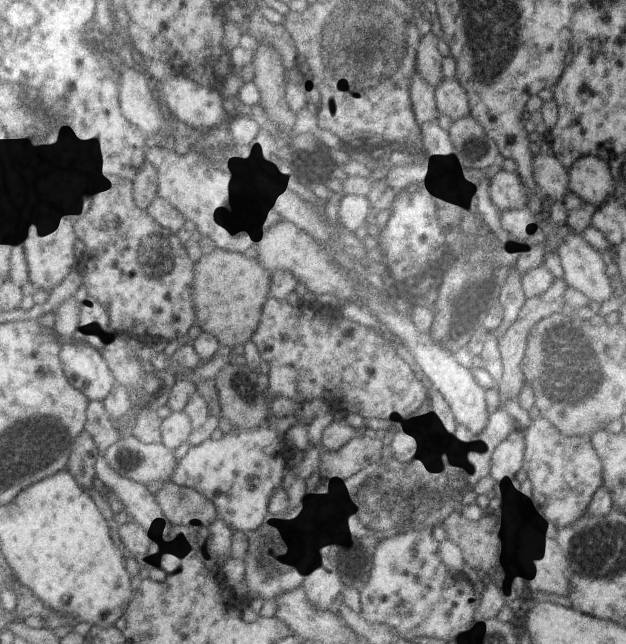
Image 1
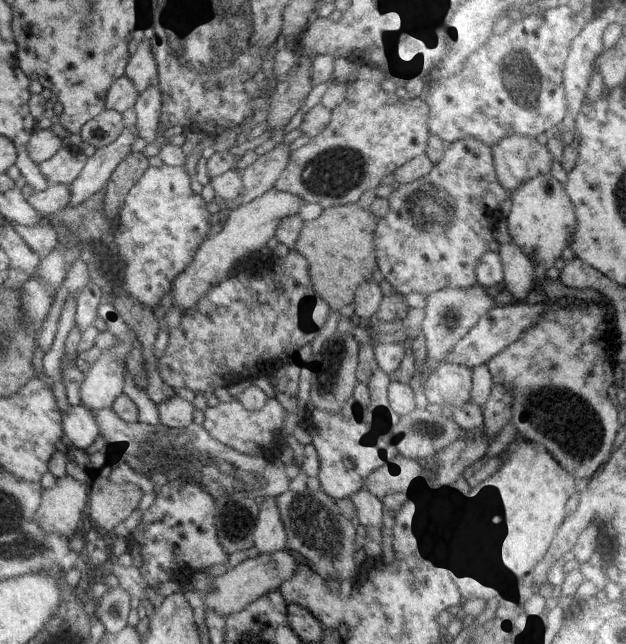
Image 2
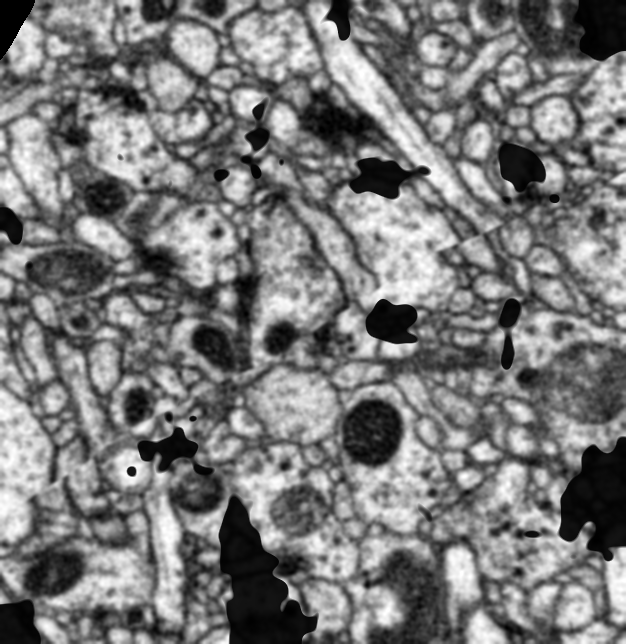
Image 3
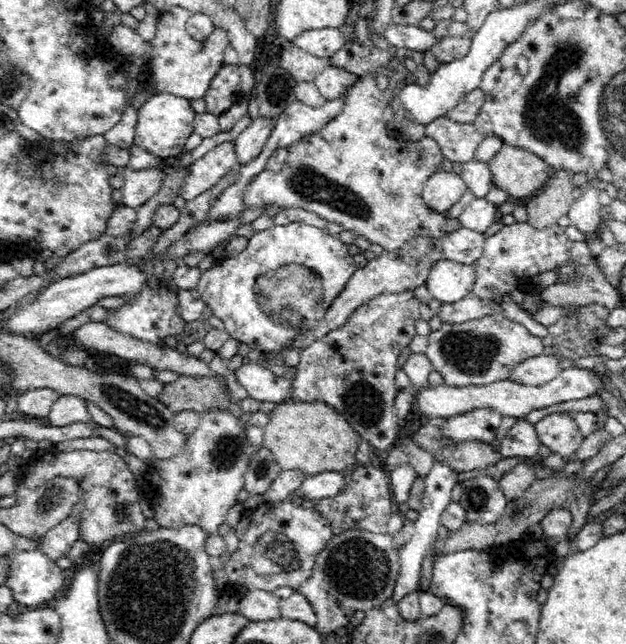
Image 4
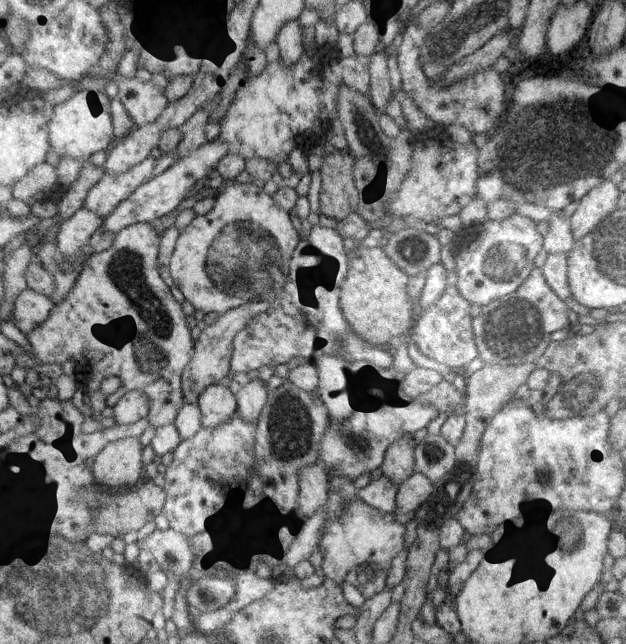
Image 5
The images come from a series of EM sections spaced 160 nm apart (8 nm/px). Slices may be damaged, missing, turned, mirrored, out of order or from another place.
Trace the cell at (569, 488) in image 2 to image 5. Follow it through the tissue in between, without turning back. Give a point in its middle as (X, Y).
(526, 588)

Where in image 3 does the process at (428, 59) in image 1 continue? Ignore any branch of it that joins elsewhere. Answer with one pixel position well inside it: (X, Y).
(551, 290)

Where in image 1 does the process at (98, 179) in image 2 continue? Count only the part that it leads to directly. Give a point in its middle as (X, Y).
(437, 144)

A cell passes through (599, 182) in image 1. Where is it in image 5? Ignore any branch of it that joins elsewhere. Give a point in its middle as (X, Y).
(79, 126)

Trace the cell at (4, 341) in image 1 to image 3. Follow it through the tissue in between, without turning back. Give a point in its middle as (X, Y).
(98, 576)

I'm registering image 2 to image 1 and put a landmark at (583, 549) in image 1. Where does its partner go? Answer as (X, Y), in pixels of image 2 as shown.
(9, 509)

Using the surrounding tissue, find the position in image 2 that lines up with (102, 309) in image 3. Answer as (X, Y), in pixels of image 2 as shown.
(342, 496)

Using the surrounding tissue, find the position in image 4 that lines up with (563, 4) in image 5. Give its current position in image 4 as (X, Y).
(28, 586)

